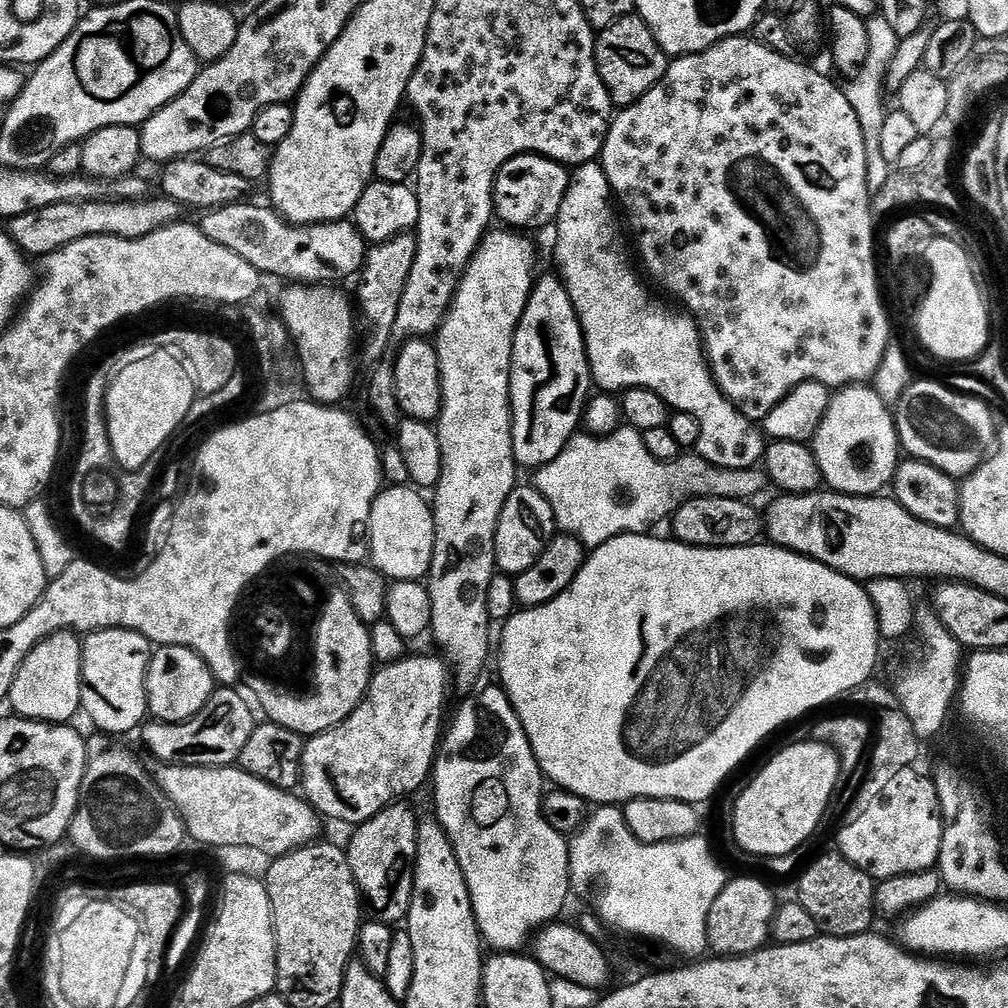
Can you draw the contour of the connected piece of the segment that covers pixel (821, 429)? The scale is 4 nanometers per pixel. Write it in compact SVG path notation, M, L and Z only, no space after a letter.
M849 386L839 389L829 399L828 409L821 418L816 435L810 441L810 447L816 456L824 484L833 492L843 492L845 496L875 496L883 493L884 488L893 483L896 470L902 460L900 437L896 435L896 422L889 405L878 398L870 386Z

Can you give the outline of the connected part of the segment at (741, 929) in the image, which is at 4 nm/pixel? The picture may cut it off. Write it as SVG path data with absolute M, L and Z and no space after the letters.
M744 876L741 880L729 879L722 894L714 898L714 906L710 906L709 949L720 958L751 956L753 952L759 952L769 943L777 907L778 899L762 881L752 876Z

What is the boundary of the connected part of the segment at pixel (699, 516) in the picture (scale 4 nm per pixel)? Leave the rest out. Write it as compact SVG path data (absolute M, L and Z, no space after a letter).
M694 496L684 501L670 517L672 524L671 535L682 544L689 544L695 548L741 548L751 544L761 543L766 532L766 520L755 508L755 503L721 496Z

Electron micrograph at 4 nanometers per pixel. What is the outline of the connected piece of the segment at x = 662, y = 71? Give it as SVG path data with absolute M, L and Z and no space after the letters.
M633 14L614 22L596 37L596 65L598 74L617 109L629 108L651 89L655 88L668 72L670 57L658 46L646 22Z

